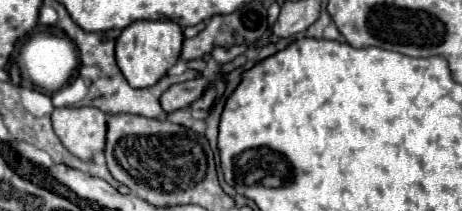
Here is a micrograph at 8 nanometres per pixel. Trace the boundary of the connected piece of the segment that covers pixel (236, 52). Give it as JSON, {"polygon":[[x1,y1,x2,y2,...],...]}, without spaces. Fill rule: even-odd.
{"polygon":[[219,46,217,50,211,52,211,56,213,56,219,64,225,64,225,62,231,62,233,58,245,54,245,50,247,50,247,46,231,46,231,48,221,48,221,46]]}

